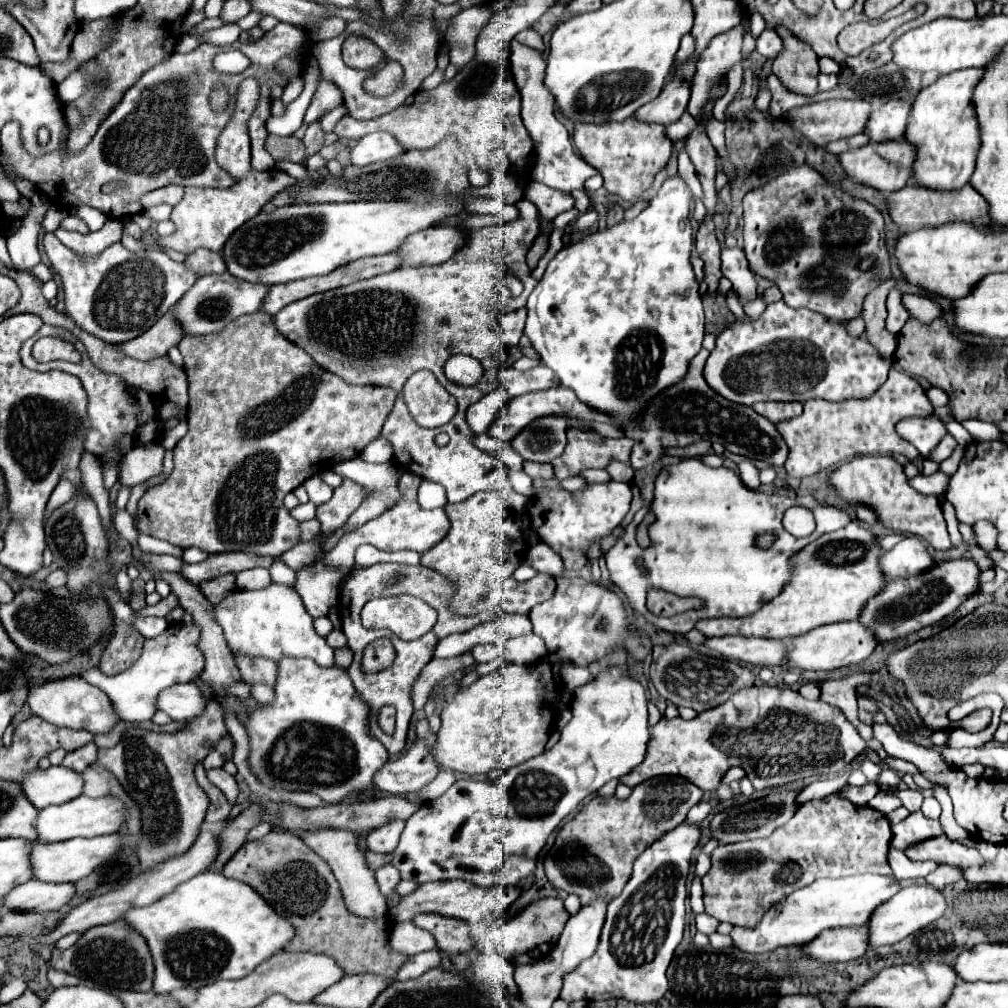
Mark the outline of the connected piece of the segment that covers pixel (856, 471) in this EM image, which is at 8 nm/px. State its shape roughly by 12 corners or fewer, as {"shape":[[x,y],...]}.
{"shape":[[860,456],[830,482],[882,524],[950,550],[936,496],[916,492],[890,456]]}

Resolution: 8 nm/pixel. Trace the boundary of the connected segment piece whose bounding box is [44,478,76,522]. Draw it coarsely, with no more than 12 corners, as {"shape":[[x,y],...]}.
{"shape":[[66,478],[54,488],[48,504],[46,518],[48,522],[58,506],[74,496],[74,488]]}

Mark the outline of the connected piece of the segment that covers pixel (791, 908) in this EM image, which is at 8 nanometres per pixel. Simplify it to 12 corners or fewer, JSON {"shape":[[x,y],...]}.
{"shape":[[888,876],[816,880],[772,906],[734,946],[770,952],[868,924],[900,890]]}

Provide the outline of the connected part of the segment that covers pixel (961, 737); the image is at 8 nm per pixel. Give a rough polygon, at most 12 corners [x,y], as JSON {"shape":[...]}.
{"shape":[[1000,718],[988,728],[970,734],[954,728],[948,748],[980,748],[992,740]]}

